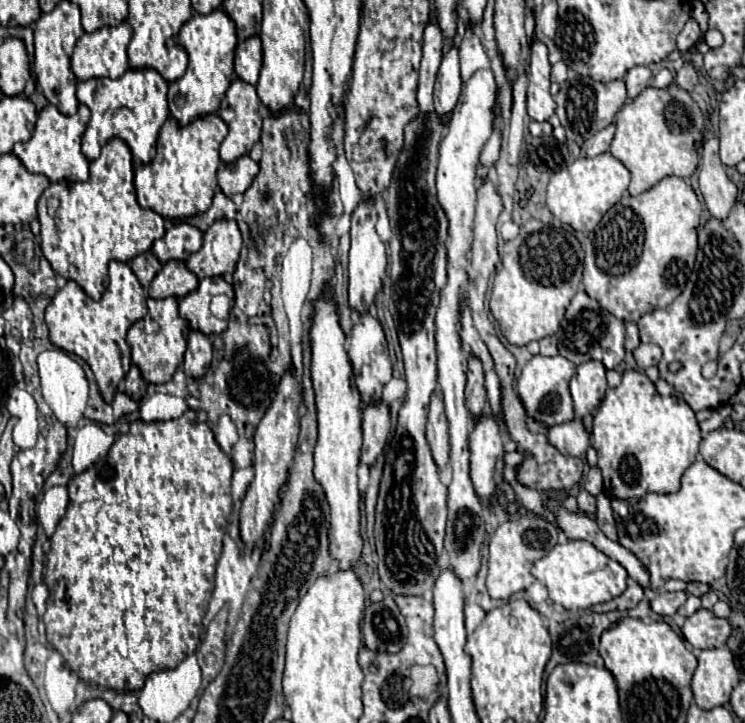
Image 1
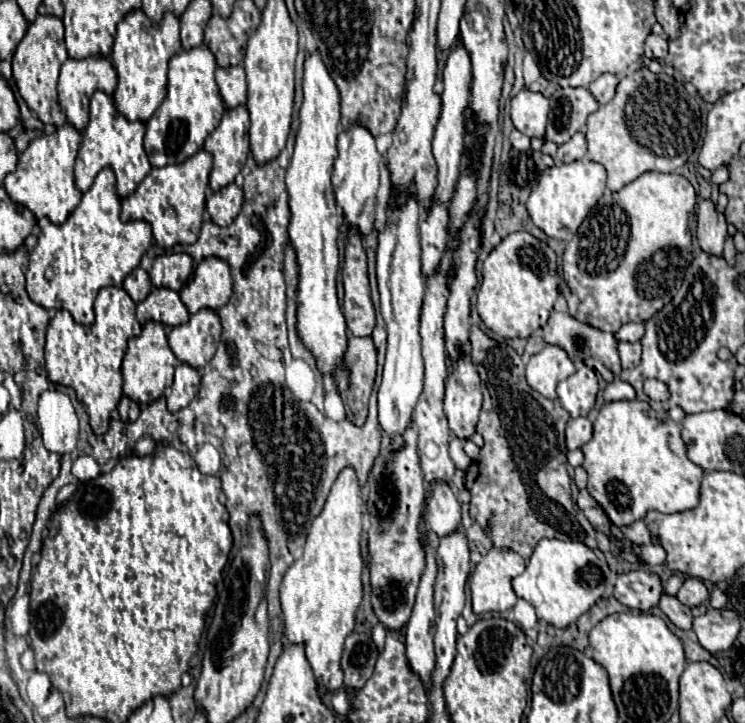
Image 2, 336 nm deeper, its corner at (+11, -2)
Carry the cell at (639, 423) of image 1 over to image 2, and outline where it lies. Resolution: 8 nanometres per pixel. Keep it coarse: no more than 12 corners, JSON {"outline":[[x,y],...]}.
{"outline":[[640,400],[604,404],[582,446],[616,526],[700,502],[704,470]]}

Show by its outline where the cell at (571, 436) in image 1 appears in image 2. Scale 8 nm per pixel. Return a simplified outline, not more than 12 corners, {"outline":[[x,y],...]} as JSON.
{"outline":[[570,418],[566,426],[568,450],[582,448],[592,438],[588,418]]}

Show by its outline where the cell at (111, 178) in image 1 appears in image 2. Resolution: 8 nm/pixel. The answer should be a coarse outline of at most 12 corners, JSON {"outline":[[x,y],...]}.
{"outline":[[100,170],[64,224],[38,220],[26,292],[92,324],[152,244]]}

